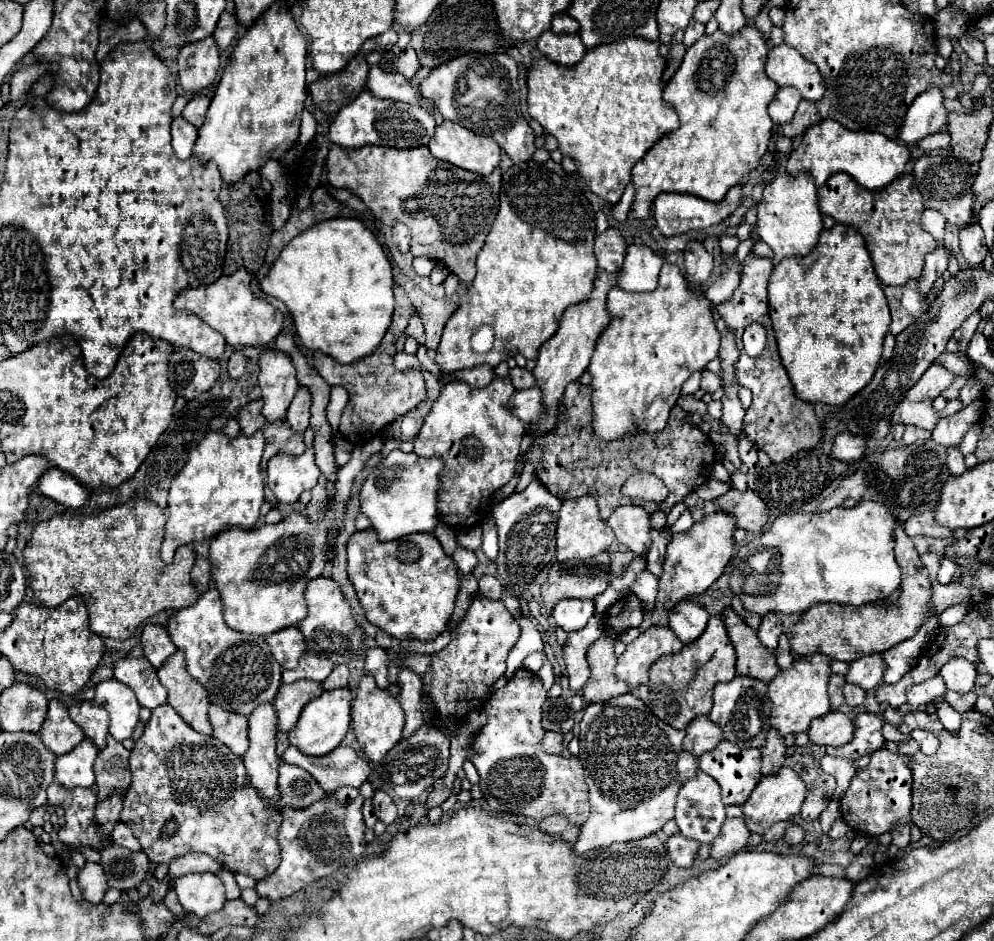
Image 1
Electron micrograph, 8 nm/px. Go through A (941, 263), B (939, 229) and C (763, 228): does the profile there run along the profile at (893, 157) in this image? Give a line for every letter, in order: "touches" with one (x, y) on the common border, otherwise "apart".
A: apart
B: apart
C: touches (799, 175)

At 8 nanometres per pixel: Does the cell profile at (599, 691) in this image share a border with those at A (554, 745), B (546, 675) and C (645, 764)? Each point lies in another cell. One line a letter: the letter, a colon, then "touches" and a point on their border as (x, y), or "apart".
A: apart
B: apart
C: touches (608, 699)

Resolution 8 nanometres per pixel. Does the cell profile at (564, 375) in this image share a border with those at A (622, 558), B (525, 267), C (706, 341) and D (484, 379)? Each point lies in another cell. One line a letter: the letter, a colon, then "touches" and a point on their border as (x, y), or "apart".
A: apart
B: touches (563, 312)
C: touches (604, 327)
D: apart

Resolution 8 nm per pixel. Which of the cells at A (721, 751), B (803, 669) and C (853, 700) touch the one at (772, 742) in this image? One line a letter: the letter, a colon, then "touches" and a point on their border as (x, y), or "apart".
A: touches (760, 763)
B: touches (777, 731)
C: apart

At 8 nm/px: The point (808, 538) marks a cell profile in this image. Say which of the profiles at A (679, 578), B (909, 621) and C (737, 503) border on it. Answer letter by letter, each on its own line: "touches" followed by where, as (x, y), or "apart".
A: touches (732, 557)
B: touches (838, 603)
C: touches (763, 528)

